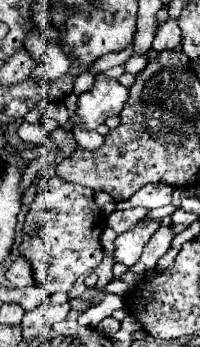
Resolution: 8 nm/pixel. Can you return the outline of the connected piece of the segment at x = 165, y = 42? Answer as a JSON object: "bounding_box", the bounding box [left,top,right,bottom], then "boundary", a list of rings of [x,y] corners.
{"bounding_box":[152,20,180,52],"boundary":[[[168,20],[162,26],[158,26],[154,42],[152,42],[152,50],[154,52],[162,52],[162,50],[174,50],[180,44],[180,28],[176,20]]]}

